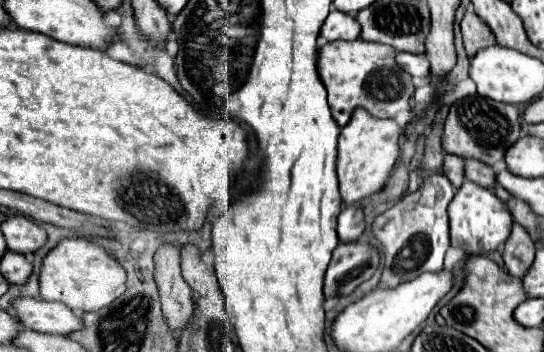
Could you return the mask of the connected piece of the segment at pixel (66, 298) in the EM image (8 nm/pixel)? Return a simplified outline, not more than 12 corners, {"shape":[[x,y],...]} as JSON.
{"shape":[[61,238],[43,258],[41,298],[95,312],[127,272],[93,238]]}

